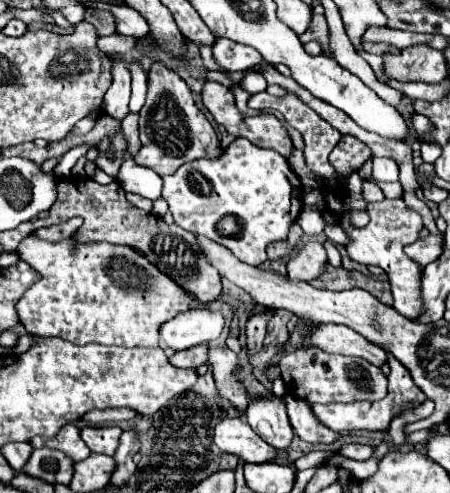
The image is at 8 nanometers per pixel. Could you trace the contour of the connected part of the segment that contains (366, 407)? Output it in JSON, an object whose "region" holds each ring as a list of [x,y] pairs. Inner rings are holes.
{"region":[[[389,356],[389,368],[391,368],[391,384],[389,394],[379,402],[351,402],[351,404],[311,404],[315,416],[331,430],[339,434],[349,434],[353,430],[369,430],[369,432],[385,432],[389,430],[389,424],[395,416],[399,416],[403,410],[411,406],[419,406],[419,402],[425,402],[425,394],[415,386],[409,370],[399,364],[393,356]]]}

